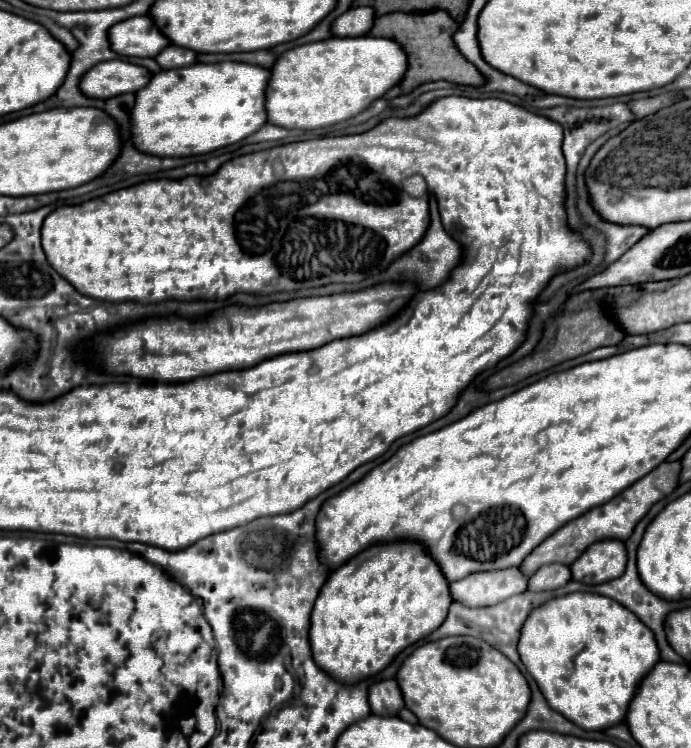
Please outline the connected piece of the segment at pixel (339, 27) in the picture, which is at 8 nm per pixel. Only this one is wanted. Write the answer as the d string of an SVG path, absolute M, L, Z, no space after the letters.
M368 6L352 8L334 20L332 32L334 36L360 36L368 34L374 24L374 10Z

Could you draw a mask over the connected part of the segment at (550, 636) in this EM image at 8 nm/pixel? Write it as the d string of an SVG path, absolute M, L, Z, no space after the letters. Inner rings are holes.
M588 592L558 596L536 608L536 612L532 612L532 616L528 616L524 622L518 652L526 670L538 682L548 704L584 730L606 730L624 722L640 682L660 662L660 650L654 632L644 626L640 618L636 618L616 600Z

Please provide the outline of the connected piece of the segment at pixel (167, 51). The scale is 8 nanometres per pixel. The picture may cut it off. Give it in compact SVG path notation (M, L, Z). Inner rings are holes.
M170 44L168 48L164 48L156 58L154 58L164 70L168 68L182 68L182 66L188 66L188 64L196 64L196 52L188 50L188 48L180 48L180 46L174 46Z

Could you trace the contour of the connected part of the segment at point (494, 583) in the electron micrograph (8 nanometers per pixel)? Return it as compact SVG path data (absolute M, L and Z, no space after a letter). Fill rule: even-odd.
M518 568L496 570L496 572L476 572L450 584L452 600L460 600L460 604L468 604L468 608L498 604L508 596L526 592L526 578L518 572Z

